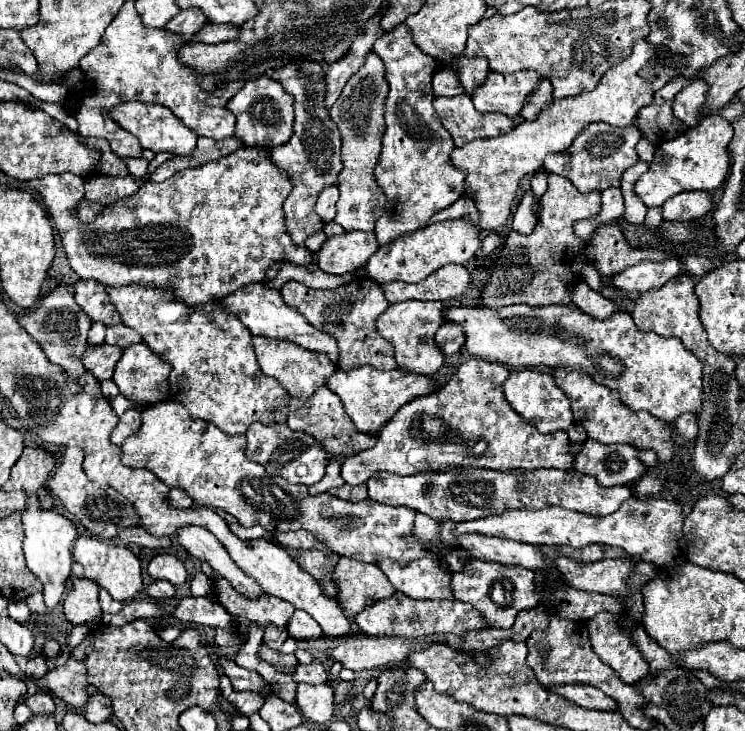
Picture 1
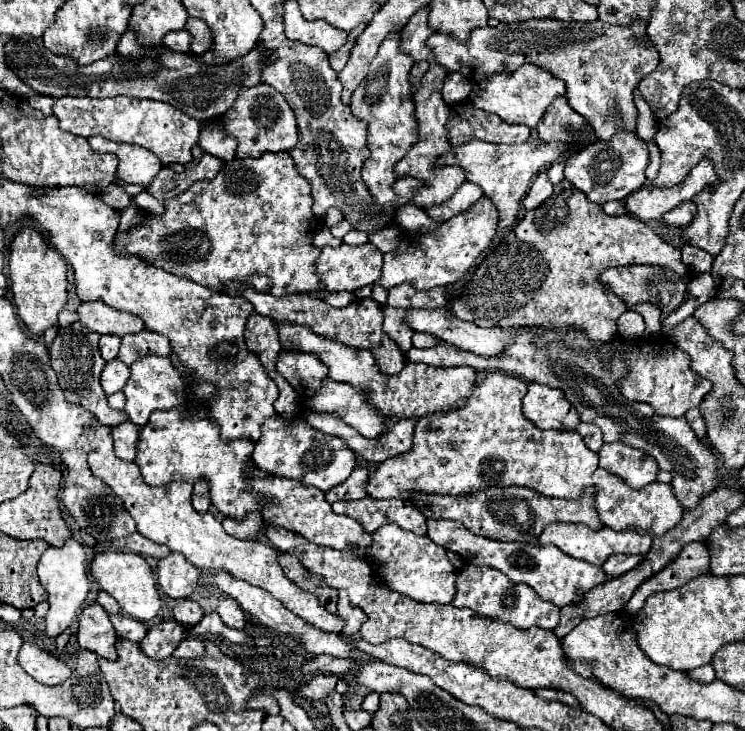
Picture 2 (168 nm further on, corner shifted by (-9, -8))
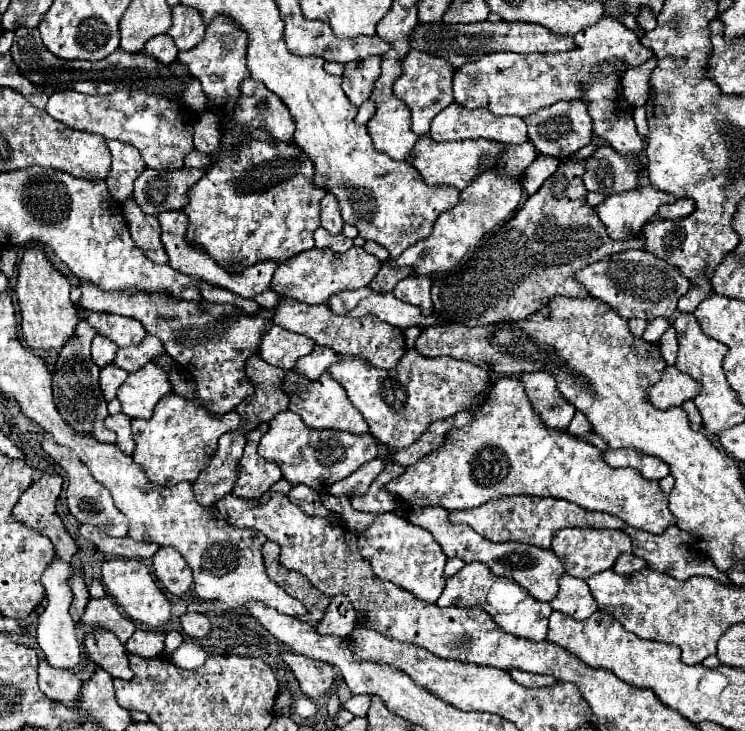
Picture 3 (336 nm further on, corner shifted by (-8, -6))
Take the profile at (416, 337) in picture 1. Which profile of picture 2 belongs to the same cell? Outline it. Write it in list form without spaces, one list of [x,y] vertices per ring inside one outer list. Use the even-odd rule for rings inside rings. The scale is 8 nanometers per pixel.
[[[384,306],[384,332],[398,344],[398,350],[402,354],[408,354],[414,336],[414,330],[406,324],[406,312],[408,310],[404,308]]]

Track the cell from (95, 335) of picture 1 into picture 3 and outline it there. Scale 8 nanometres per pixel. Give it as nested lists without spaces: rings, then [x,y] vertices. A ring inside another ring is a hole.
[[[99,334],[93,338],[91,356],[93,356],[93,362],[95,362],[99,368],[111,364],[113,358],[115,358],[115,352],[117,352],[117,346],[115,346],[109,338],[99,336]]]

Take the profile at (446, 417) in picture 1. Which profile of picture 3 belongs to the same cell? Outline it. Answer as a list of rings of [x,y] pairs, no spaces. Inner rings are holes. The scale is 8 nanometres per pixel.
[[[497,378],[489,384],[489,388],[481,394],[481,404],[475,408],[475,418],[471,424],[459,430],[451,430],[445,444],[419,460],[417,464],[409,466],[407,472],[393,482],[387,484],[387,490],[399,498],[403,498],[411,508],[415,506],[431,506],[439,504],[447,510],[465,510],[477,508],[493,498],[501,496],[553,496],[575,502],[585,510],[609,512],[611,516],[621,518],[633,528],[663,534],[669,526],[675,524],[673,514],[667,506],[667,494],[659,488],[657,480],[645,480],[633,468],[611,468],[603,458],[601,450],[591,446],[585,440],[579,440],[565,430],[549,430],[541,424],[539,414],[533,410],[523,386],[515,378]]]

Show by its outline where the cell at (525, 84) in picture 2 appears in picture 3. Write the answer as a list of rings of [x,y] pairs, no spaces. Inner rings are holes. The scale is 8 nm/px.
[[[603,16],[597,24],[581,30],[577,36],[573,36],[577,48],[571,52],[561,52],[561,54],[513,54],[513,52],[497,52],[497,54],[487,54],[485,58],[481,58],[479,62],[469,62],[469,66],[461,66],[455,70],[453,76],[453,92],[455,92],[455,102],[461,104],[463,108],[475,110],[475,108],[487,108],[489,112],[493,112],[495,116],[529,116],[539,108],[551,106],[555,102],[561,100],[577,100],[583,98],[587,86],[597,78],[597,74],[609,74],[609,68],[603,70],[601,64],[611,62],[611,72],[621,72],[621,66],[627,68],[635,68],[643,62],[647,62],[653,52],[649,48],[645,48],[639,42],[639,36],[629,30],[627,26],[623,26],[619,20]]]

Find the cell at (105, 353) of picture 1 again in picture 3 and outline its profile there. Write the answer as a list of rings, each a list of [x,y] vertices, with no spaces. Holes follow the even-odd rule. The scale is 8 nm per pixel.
[[[109,364],[105,368],[101,368],[101,376],[99,376],[99,384],[101,384],[101,390],[103,390],[103,396],[107,402],[111,402],[117,394],[117,388],[125,382],[127,378],[127,372],[117,368],[115,364]]]

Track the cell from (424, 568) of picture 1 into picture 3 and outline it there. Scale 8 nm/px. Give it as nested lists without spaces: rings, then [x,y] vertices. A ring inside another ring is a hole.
[[[385,512],[375,516],[369,524],[369,530],[359,534],[359,552],[367,562],[371,562],[377,578],[389,580],[425,602],[437,602],[439,594],[443,592],[443,568],[447,556],[441,552],[441,546],[437,546],[429,530],[417,528],[397,514]]]

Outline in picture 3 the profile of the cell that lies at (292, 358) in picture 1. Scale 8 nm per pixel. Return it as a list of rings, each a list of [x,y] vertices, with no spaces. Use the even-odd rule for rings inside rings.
[[[315,346],[313,354],[307,354],[305,358],[301,358],[301,362],[297,362],[295,370],[309,378],[309,380],[317,380],[333,362],[339,362],[339,354],[333,352],[331,348],[325,348],[325,346]]]

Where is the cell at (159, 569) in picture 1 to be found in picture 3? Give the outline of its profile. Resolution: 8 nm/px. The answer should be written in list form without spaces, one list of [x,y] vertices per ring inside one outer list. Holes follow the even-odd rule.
[[[159,548],[153,554],[151,562],[153,562],[157,578],[161,580],[161,584],[165,586],[167,592],[171,592],[175,596],[181,596],[191,588],[191,584],[193,584],[191,570],[187,568],[181,554],[177,554],[177,550]]]

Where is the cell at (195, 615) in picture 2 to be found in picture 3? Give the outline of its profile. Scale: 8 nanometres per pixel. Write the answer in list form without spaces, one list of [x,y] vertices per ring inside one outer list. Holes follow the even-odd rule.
[[[185,614],[181,616],[181,626],[183,626],[183,632],[191,638],[205,638],[209,632],[211,632],[211,622],[205,614]]]

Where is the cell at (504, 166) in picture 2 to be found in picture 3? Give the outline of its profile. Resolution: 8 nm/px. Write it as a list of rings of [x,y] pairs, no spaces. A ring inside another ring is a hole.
[[[421,136],[413,148],[413,152],[409,154],[409,160],[413,164],[413,168],[417,168],[417,172],[423,176],[423,180],[429,186],[453,186],[457,190],[463,190],[473,178],[477,178],[477,174],[481,174],[485,168],[495,164],[495,156],[501,152],[499,142],[491,142],[491,140],[461,140],[461,142],[435,142],[427,136]]]

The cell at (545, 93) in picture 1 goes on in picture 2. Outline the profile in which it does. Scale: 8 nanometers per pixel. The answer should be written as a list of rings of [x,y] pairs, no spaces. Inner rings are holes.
[[[558,96],[538,122],[538,138],[542,142],[550,142],[550,140],[570,142],[574,132],[582,130],[584,124],[586,118],[574,112],[564,96]]]

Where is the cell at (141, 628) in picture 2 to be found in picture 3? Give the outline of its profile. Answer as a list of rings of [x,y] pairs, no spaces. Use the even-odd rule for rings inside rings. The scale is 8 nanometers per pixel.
[[[91,598],[85,614],[81,618],[83,630],[85,634],[91,634],[95,628],[99,630],[109,630],[113,632],[123,644],[131,638],[131,634],[135,632],[135,624],[125,618],[119,610],[119,606],[111,600],[111,598]]]

